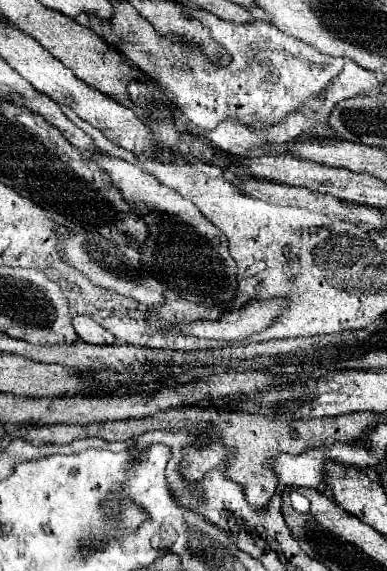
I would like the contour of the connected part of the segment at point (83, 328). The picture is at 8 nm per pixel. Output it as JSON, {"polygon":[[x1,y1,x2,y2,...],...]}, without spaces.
{"polygon":[[76,314,72,318,72,326,76,330,76,334,84,340,84,342,90,342,90,344,112,344,114,342,114,336,104,330,100,324,96,324,90,316,86,314]]}

